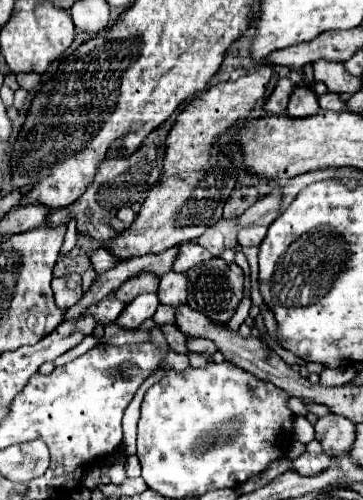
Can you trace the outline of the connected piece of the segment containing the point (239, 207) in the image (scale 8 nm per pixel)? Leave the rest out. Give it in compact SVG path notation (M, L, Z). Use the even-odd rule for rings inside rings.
M237 186L233 194L227 200L227 206L223 210L225 218L237 218L241 216L249 206L253 206L259 200L259 192L255 186Z

